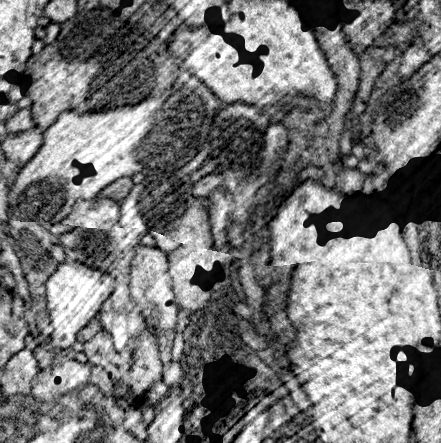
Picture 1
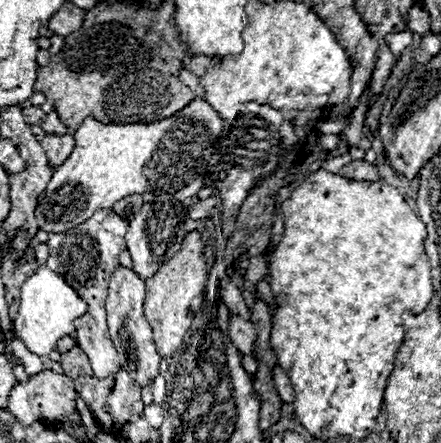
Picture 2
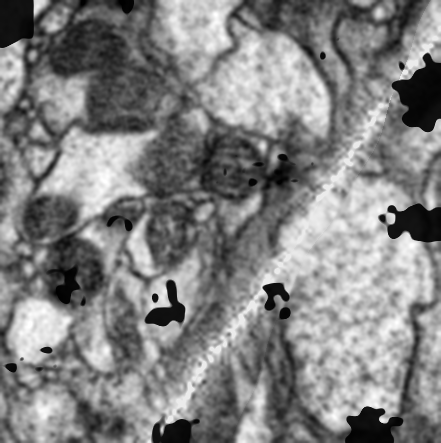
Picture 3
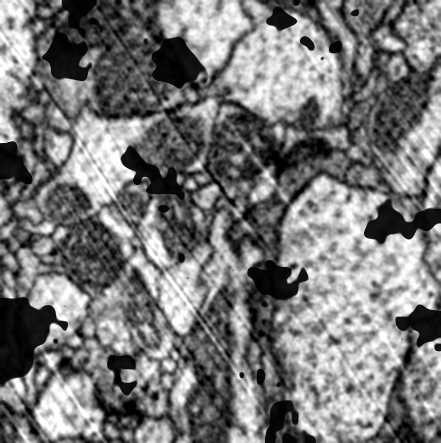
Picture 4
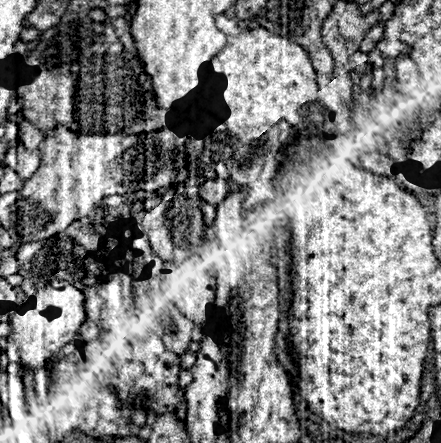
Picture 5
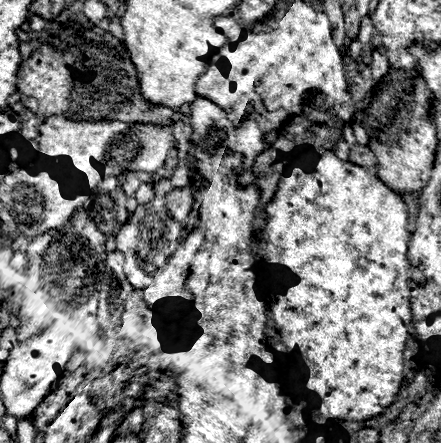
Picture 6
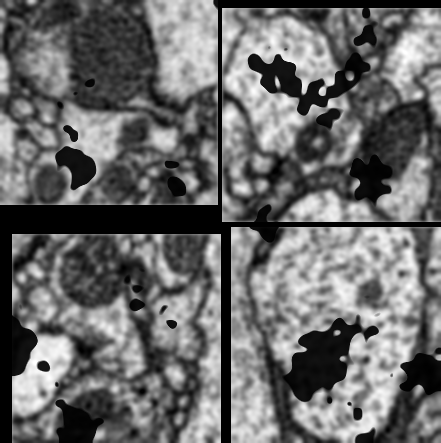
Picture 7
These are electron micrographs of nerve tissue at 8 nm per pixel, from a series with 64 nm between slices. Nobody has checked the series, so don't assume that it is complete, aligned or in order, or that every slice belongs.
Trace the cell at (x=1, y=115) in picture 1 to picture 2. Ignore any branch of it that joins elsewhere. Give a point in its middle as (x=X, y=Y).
(x=33, y=115)

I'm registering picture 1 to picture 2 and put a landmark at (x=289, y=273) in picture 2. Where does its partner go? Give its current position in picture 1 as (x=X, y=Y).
(x=302, y=306)

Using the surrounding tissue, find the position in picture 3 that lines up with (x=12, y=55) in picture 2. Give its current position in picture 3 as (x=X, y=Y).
(x=1, y=55)

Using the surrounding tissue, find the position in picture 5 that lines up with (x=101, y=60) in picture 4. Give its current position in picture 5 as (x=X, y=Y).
(x=81, y=78)

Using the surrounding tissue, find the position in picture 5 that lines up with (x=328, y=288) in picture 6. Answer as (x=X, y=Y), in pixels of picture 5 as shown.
(x=345, y=297)

